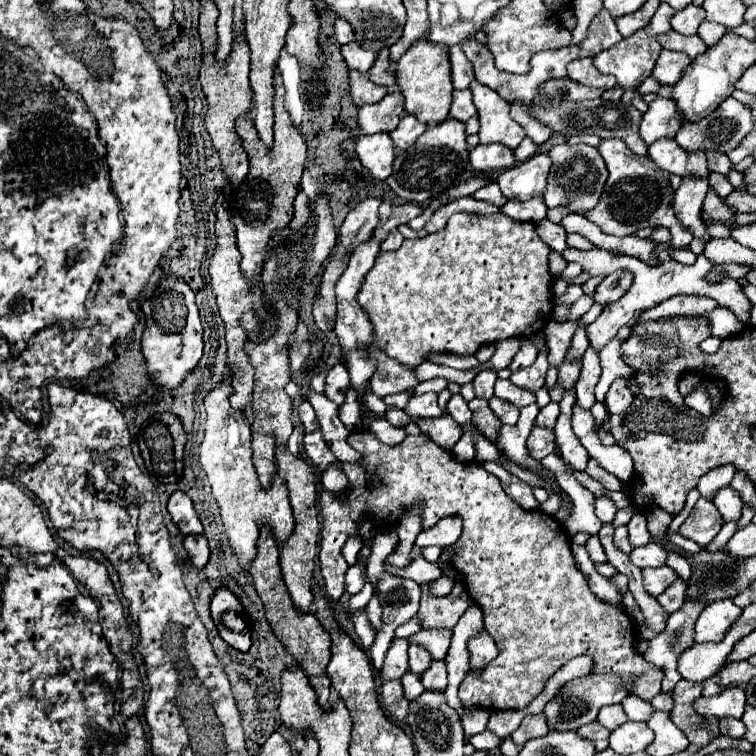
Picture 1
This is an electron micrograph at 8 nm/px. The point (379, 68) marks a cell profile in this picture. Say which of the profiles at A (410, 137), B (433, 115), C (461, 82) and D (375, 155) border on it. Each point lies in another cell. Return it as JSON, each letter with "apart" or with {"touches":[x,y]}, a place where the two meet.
{"A":"apart","B":{"touches":[394,74]},"C":"apart","D":"apart"}

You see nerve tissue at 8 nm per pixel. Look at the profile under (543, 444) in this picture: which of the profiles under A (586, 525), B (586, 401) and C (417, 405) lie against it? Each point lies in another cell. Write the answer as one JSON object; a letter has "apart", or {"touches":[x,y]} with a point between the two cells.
{"A":{"touches":[547,454]},"B":"apart","C":"apart"}

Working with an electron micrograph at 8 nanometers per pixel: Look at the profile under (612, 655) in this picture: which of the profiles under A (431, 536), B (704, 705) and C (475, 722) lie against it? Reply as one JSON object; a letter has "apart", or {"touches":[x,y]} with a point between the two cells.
{"A":{"touches":[441,520]},"B":"apart","C":{"touches":[477,707]}}

